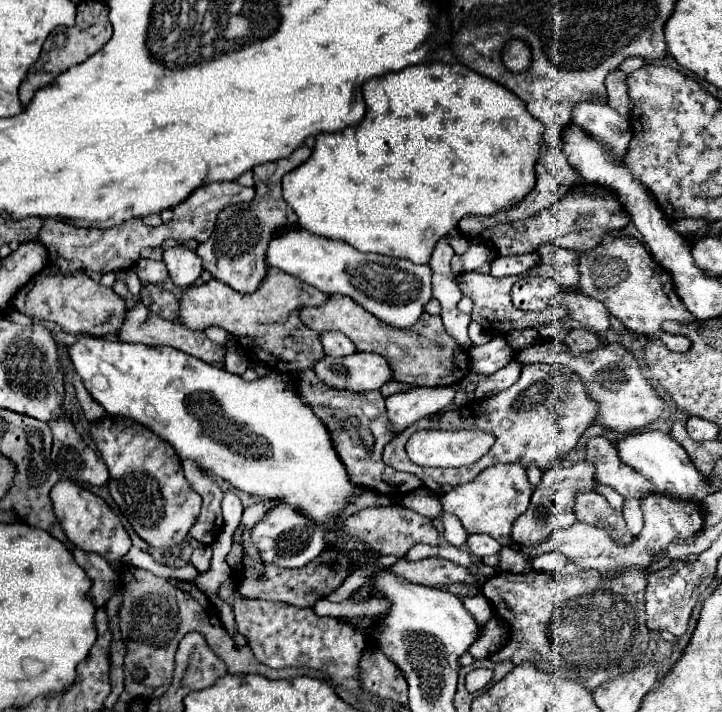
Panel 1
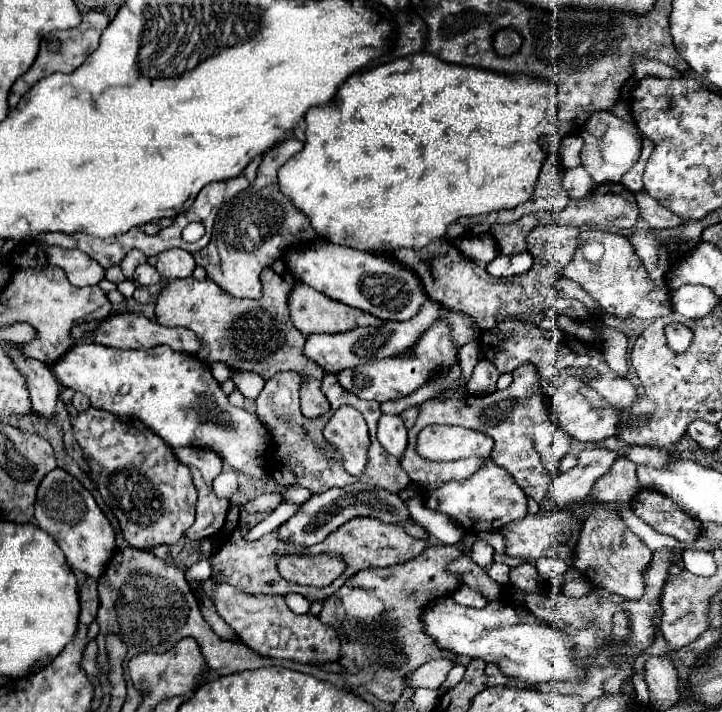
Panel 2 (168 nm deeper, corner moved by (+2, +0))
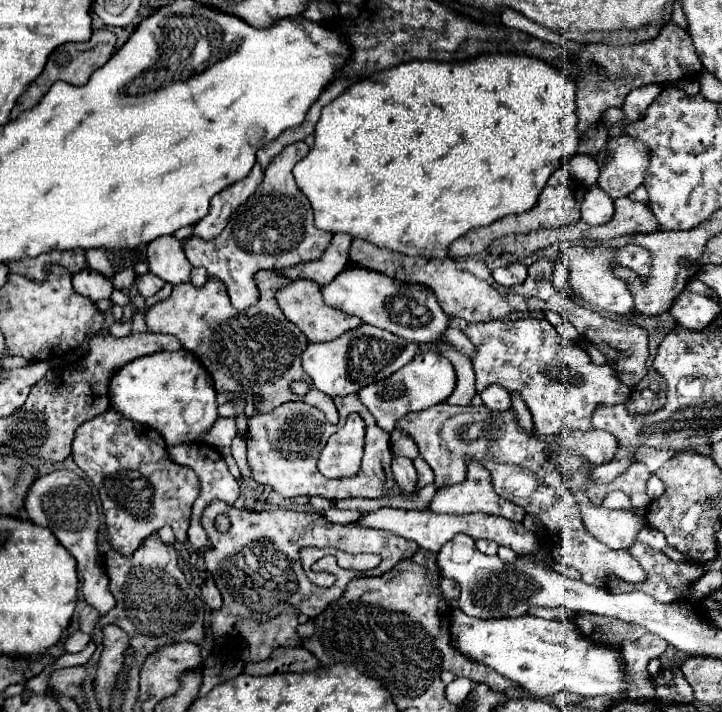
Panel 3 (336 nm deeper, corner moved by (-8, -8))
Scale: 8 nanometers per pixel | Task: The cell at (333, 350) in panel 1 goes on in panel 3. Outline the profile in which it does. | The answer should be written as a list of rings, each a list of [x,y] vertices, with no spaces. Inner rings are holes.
[[[362,324],[352,332],[344,332],[336,340],[318,344],[310,342],[306,352],[302,354],[302,368],[312,378],[312,384],[318,390],[336,398],[336,396],[348,396],[368,384],[388,378],[390,374],[406,366],[416,356],[418,350],[420,344],[412,340],[404,340],[402,336],[396,336],[388,330],[380,330],[370,324]]]

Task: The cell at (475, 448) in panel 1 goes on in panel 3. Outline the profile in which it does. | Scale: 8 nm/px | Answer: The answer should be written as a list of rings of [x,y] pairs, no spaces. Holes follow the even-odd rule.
[[[470,460],[468,462],[468,470],[470,470],[470,478],[466,478],[462,484],[456,486],[448,486],[448,488],[440,488],[436,492],[436,496],[430,502],[430,510],[438,512],[438,514],[490,514],[490,516],[502,516],[508,518],[512,522],[522,522],[524,520],[524,510],[512,502],[500,502],[500,496],[496,496],[490,478],[490,472],[484,468],[484,464],[480,464],[478,460]]]

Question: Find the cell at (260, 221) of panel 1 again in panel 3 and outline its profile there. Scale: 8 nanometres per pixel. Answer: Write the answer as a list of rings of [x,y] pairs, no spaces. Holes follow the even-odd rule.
[[[304,142],[286,146],[264,170],[264,180],[256,192],[230,216],[228,226],[214,240],[190,238],[184,252],[192,266],[204,266],[210,276],[226,284],[228,296],[236,310],[244,310],[260,300],[256,286],[256,272],[266,268],[290,268],[302,262],[318,260],[332,242],[332,234],[314,226],[310,202],[298,190],[292,168],[308,154]]]

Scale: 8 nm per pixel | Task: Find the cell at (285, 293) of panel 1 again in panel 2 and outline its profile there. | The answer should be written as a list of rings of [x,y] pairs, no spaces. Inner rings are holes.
[[[274,262],[272,266],[264,268],[260,274],[262,280],[262,298],[260,300],[238,300],[218,288],[210,278],[194,280],[168,280],[166,288],[160,292],[156,300],[156,322],[162,326],[182,326],[192,330],[200,340],[200,350],[196,358],[204,364],[222,362],[232,372],[256,372],[264,380],[270,380],[272,374],[280,370],[294,370],[298,372],[306,384],[300,386],[300,402],[302,414],[306,418],[324,416],[328,408],[328,400],[322,394],[322,378],[324,372],[316,364],[310,364],[302,356],[302,348],[306,338],[294,328],[288,316],[288,302],[286,296],[290,288],[296,284],[292,272],[286,268],[284,262]]]

